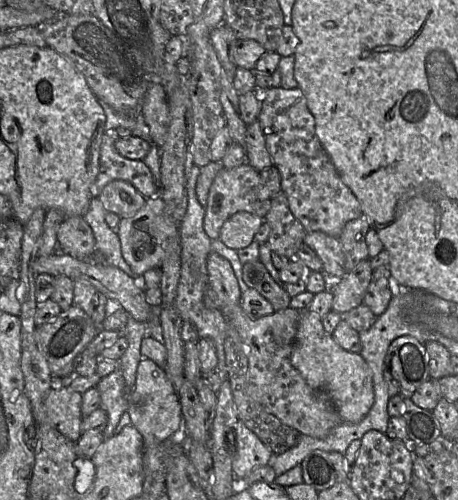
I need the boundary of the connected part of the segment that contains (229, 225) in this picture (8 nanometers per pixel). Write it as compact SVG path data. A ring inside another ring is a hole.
M239 211L225 221L218 239L234 250L246 248L254 241L263 222L262 217L246 211Z

